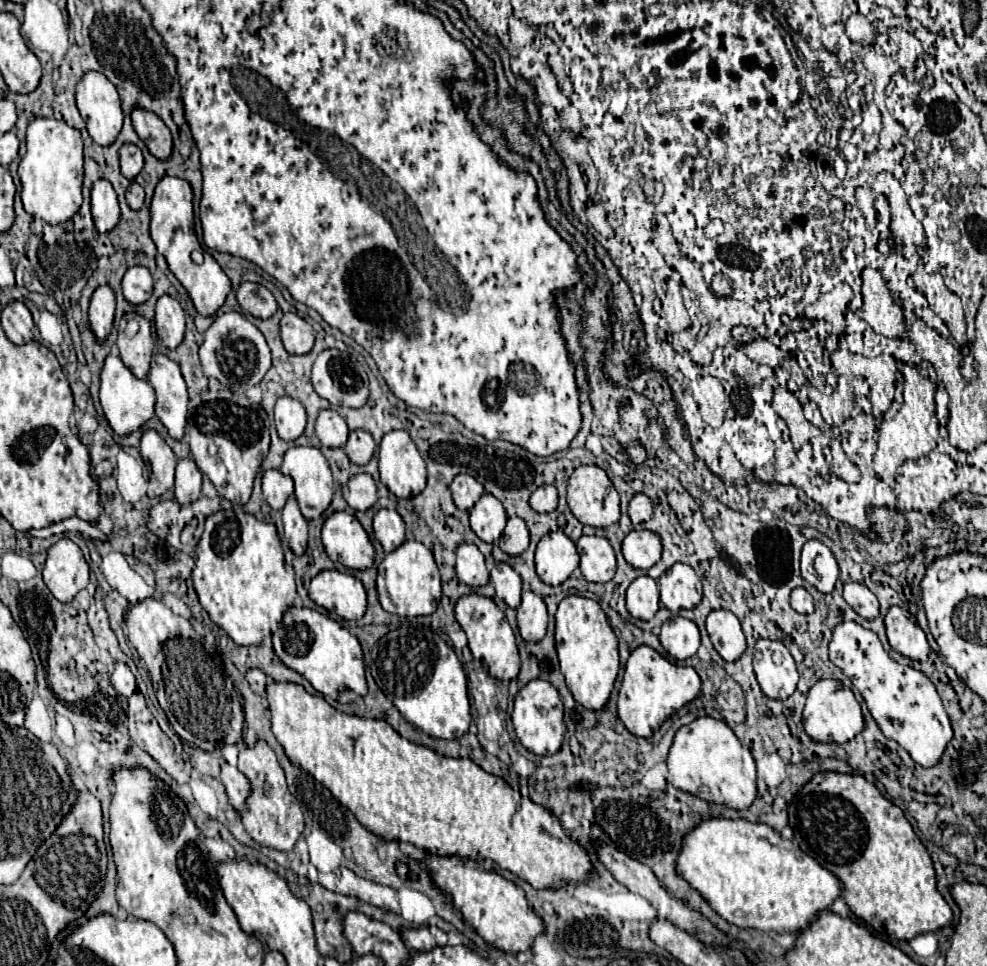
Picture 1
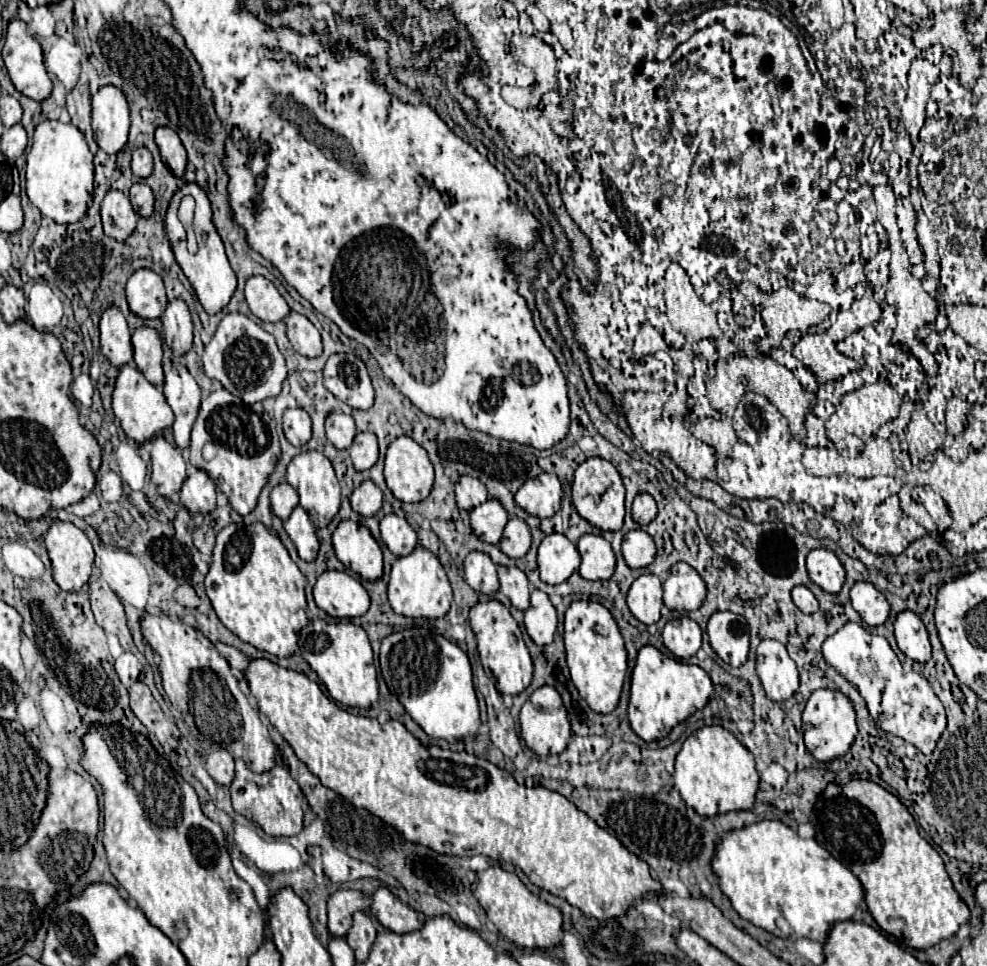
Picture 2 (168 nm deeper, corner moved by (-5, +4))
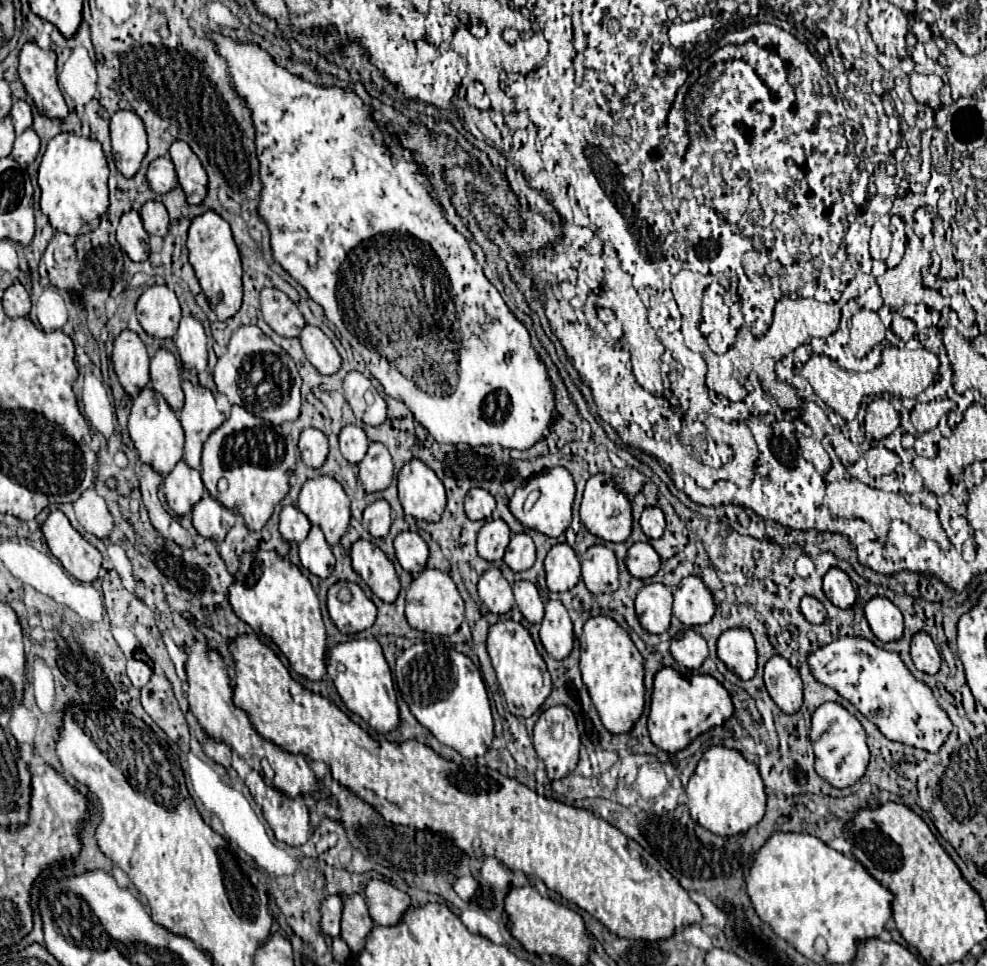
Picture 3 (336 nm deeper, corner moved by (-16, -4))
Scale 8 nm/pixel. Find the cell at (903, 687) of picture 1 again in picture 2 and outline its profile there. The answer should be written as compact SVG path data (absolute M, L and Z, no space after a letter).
M845 623L835 635L825 639L823 657L837 673L859 689L877 727L915 745L923 755L931 755L935 751L941 737L937 729L943 733L947 727L945 709L921 673L905 671L901 667L901 661L885 637L869 633L859 623Z

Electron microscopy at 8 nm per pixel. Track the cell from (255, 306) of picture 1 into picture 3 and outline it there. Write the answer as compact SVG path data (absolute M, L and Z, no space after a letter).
M264 289L260 305L266 323L282 337L298 337L306 325L298 307L280 289Z

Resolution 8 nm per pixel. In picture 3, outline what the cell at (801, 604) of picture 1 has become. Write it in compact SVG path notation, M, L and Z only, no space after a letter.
M802 597L802 601L800 601L800 611L802 611L802 615L810 621L810 623L822 623L824 619L826 619L826 609L824 609L824 605L818 601L818 599L814 599L814 597Z

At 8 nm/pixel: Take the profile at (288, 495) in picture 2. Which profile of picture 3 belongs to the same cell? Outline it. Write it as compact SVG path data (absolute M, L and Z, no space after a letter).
M292 505L280 511L280 535L284 541L300 543L306 539L308 531L310 531L310 523L302 511L298 511Z

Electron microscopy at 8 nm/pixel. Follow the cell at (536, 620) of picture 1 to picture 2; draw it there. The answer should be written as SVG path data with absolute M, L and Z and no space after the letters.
M539 589L531 591L531 605L525 611L525 629L537 645L547 645L555 637L557 613L555 613L555 607L551 605L547 593L543 593Z

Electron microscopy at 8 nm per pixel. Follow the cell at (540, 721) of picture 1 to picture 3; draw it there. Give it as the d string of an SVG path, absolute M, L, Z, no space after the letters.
M556 705L546 709L534 725L534 749L544 761L550 779L562 779L574 771L578 763L580 733L574 713Z

